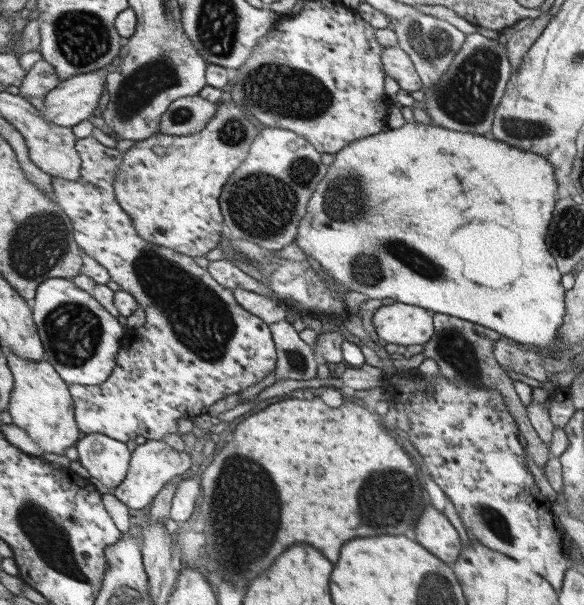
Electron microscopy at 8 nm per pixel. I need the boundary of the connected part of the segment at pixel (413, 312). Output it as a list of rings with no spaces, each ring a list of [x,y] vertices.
[[[395,302],[382,305],[372,316],[379,338],[389,344],[425,344],[435,334],[433,316],[429,310],[411,304]]]

